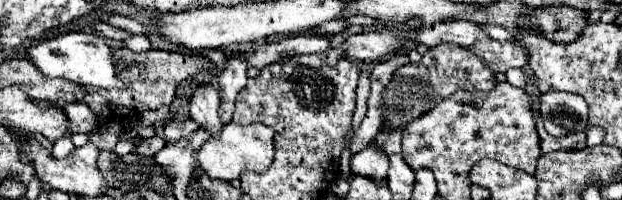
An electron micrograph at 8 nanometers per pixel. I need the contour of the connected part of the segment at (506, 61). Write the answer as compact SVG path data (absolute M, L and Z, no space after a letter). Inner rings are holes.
M486 39L468 49L472 53L476 53L496 73L506 73L512 67L528 65L528 51L520 43Z

